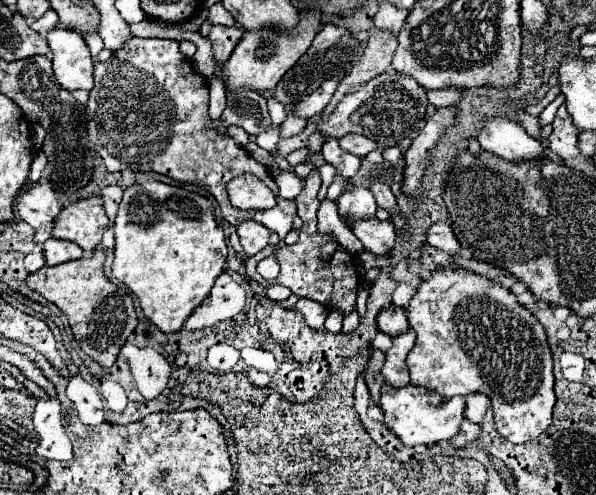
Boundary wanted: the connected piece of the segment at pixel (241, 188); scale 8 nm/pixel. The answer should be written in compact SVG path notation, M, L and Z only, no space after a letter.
M240 175L228 183L230 201L238 209L268 209L270 201L276 199L272 191L254 175Z

